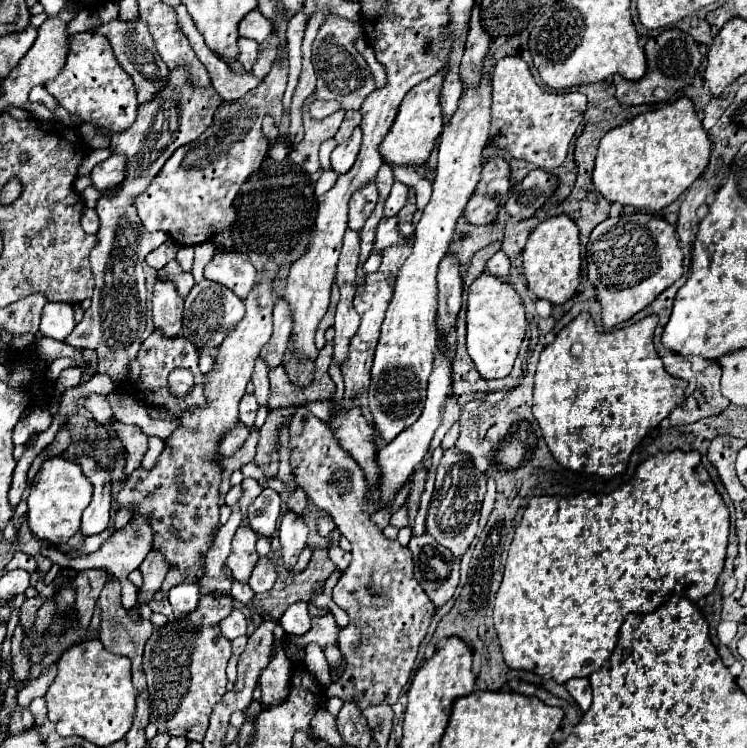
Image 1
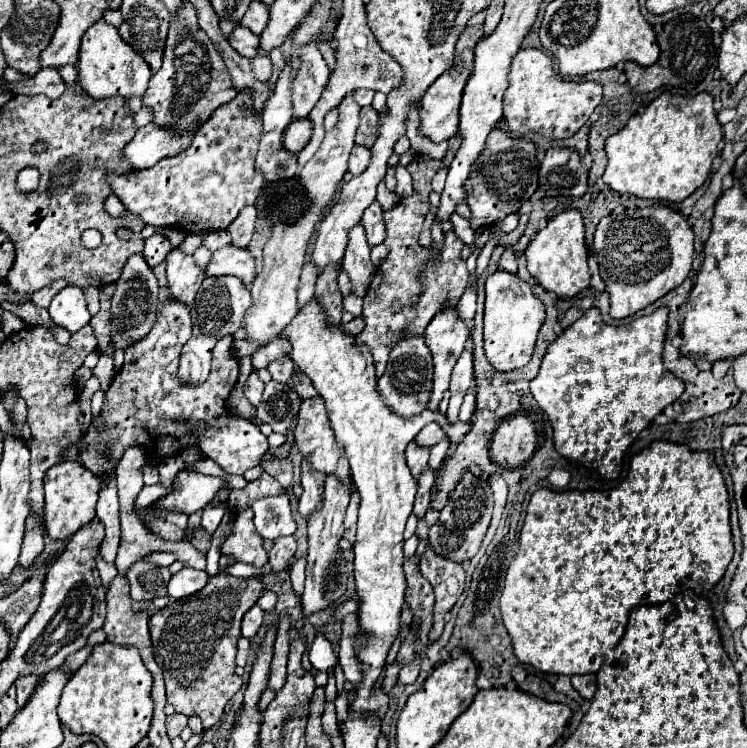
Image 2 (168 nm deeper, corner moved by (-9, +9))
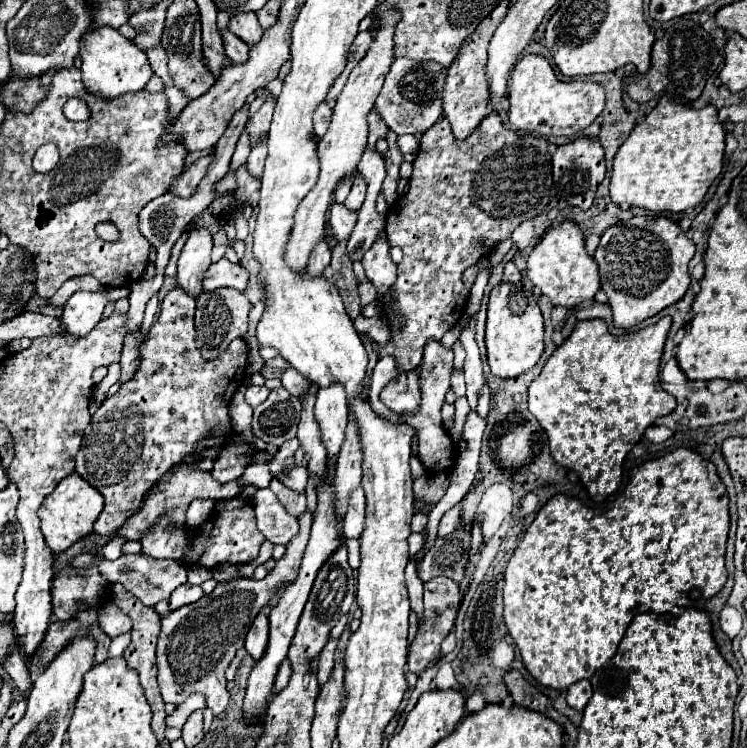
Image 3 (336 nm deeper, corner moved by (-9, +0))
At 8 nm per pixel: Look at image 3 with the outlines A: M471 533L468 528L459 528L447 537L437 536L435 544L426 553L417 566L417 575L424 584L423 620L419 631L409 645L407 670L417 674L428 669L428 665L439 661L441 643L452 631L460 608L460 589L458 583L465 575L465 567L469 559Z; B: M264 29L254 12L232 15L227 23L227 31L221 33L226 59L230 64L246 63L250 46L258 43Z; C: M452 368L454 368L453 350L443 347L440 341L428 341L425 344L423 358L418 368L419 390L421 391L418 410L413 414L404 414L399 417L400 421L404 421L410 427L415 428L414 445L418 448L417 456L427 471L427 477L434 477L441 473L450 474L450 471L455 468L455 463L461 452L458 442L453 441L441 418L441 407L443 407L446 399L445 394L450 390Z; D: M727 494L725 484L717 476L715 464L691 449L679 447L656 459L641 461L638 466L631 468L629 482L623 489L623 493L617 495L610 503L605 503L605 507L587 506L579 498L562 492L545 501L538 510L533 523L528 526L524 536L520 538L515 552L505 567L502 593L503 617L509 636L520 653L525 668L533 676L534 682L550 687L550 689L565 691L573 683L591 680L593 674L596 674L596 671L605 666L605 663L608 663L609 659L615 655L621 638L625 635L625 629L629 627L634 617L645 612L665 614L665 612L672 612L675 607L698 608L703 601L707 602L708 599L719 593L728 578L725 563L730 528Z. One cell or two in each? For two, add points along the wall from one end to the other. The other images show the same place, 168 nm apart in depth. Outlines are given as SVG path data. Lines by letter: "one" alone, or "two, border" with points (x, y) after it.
A: two, border (423, 583), (439, 575), (448, 576), (457, 583)
B: two, border (227, 30), (230, 30), (250, 45)
C: one
D: one

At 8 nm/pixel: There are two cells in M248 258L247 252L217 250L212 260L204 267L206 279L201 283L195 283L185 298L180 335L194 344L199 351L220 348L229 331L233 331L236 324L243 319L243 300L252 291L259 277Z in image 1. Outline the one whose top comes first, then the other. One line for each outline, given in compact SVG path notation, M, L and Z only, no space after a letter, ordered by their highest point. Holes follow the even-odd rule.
M217 250L204 267L204 277L219 285L225 285L239 299L244 300L259 277L248 258L247 252Z
M204 279L201 283L195 283L191 287L190 293L185 298L183 326L180 335L194 344L199 351L220 348L220 344L224 341L226 335L229 331L233 331L233 328L243 319L244 315L245 308L242 299L239 299L225 285Z

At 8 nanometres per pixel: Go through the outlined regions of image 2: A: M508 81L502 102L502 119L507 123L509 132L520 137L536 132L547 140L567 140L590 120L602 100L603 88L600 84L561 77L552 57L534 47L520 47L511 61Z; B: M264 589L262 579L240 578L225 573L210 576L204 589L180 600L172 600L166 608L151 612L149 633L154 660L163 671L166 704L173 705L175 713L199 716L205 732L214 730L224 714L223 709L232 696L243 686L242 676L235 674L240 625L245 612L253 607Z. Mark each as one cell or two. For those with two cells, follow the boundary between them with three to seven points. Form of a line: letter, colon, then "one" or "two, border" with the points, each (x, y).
A: one
B: one

